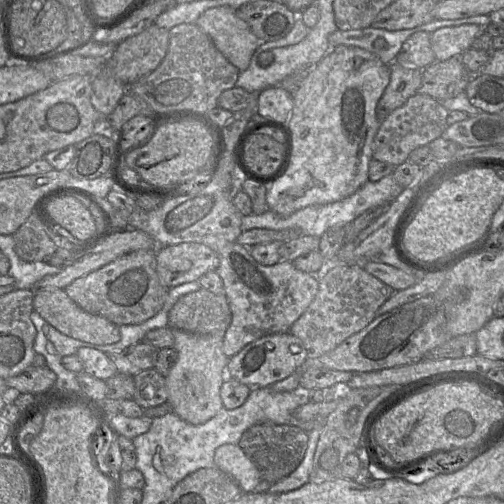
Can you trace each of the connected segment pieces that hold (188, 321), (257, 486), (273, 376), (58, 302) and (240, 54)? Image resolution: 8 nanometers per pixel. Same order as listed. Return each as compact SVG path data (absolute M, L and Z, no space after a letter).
M201 287L178 299L169 312L169 327L178 328L195 335L223 335L230 326L232 313L224 294L214 294Z
M224 444L214 455L215 466L229 474L243 493L267 492L272 485L264 481L260 472L238 444Z
M290 332L265 335L248 345L229 359L227 379L234 379L251 388L270 387L291 375L307 358L302 340Z
M61 288L34 289L33 310L62 334L98 345L117 343L121 339L120 328L105 317L81 309Z
M230 7L206 10L196 20L196 25L209 35L216 48L239 71L249 67L254 51L261 44L248 24Z

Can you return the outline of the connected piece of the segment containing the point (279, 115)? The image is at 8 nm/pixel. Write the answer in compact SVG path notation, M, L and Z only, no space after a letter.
M268 87L258 93L258 114L265 122L287 123L293 109L293 96L279 87Z

